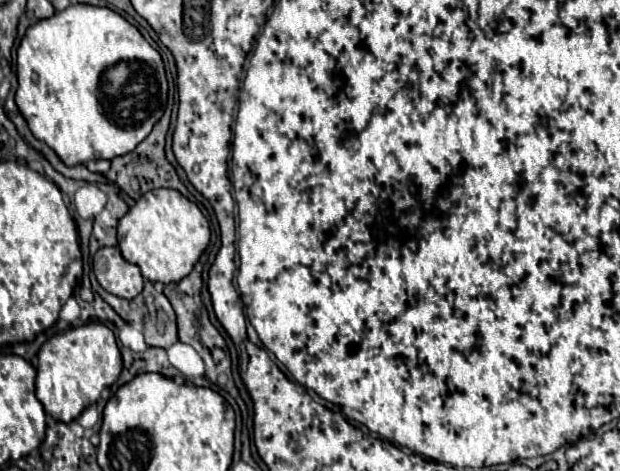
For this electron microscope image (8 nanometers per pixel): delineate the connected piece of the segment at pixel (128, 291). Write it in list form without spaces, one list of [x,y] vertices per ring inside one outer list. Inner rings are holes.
[[[99,248],[93,258],[93,272],[97,276],[97,282],[109,294],[125,300],[135,298],[145,286],[141,270],[129,264],[121,256],[119,248]]]

